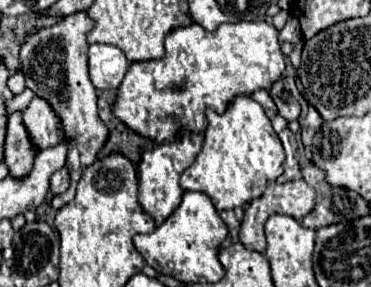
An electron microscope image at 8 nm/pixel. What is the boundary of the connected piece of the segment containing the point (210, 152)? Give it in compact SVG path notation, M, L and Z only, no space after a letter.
M237 95L221 115L213 109L207 109L205 115L209 125L205 129L203 149L195 163L181 175L181 187L185 191L207 193L217 211L243 207L265 191L267 181L275 181L283 173L283 145L263 107L249 95Z

